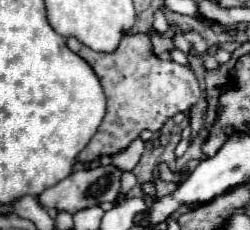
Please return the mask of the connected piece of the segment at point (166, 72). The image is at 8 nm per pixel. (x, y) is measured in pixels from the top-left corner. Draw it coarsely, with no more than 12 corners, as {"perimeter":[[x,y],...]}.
{"perimeter":[[149,34],[111,54],[69,38],[107,96],[77,162],[121,154],[201,96],[193,71],[153,54]]}

